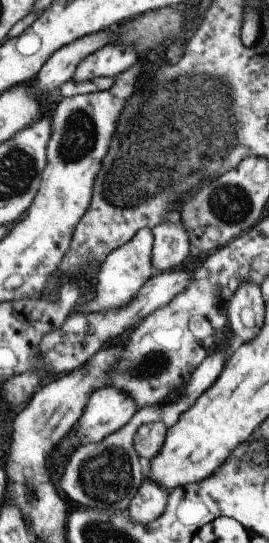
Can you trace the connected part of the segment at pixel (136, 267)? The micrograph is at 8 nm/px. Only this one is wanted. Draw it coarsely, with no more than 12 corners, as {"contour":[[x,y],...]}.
{"contour":[[139,229],[97,268],[76,313],[123,308],[150,277],[152,234]]}

